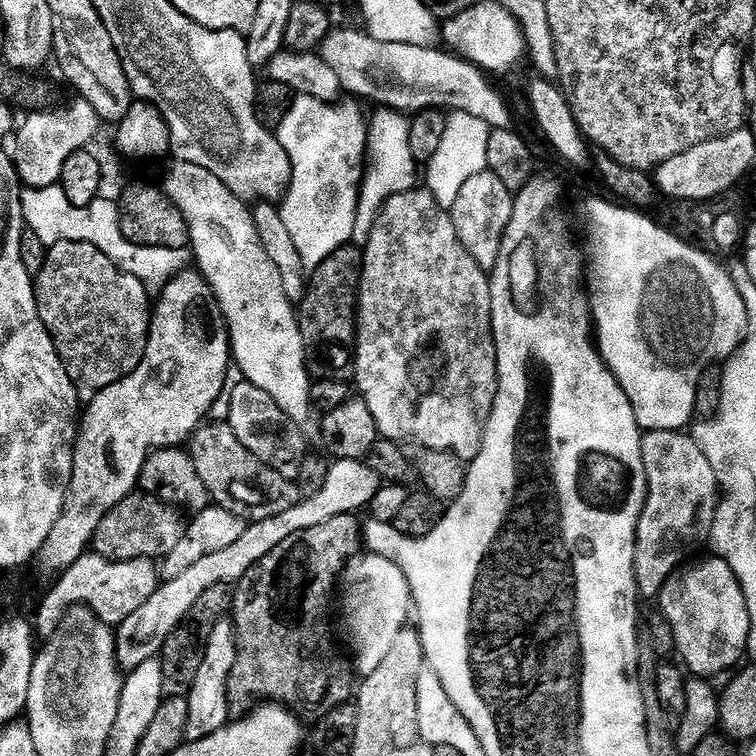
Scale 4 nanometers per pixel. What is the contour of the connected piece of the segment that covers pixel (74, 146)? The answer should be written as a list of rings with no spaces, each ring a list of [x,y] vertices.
[[[75,99],[74,104],[62,110],[45,110],[29,113],[23,125],[19,125],[13,142],[14,150],[10,155],[19,174],[21,183],[27,188],[55,187],[62,174],[63,163],[70,154],[83,151],[95,136],[100,119],[88,102]]]

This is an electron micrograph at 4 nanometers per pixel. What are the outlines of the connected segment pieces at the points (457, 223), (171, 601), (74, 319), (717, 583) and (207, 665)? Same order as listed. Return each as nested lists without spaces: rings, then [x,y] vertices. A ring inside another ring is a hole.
[[[490,171],[474,174],[474,178],[466,181],[458,198],[452,201],[450,211],[454,230],[458,230],[458,238],[462,246],[466,246],[466,254],[478,262],[478,266],[490,270],[498,262],[498,250],[502,246],[502,238],[508,229],[512,217],[513,193],[502,186],[502,182]]]
[[[338,460],[329,467],[326,482],[322,482],[322,490],[305,495],[298,506],[290,506],[290,510],[282,510],[282,514],[274,514],[274,518],[257,520],[245,527],[242,538],[238,542],[218,550],[214,554],[206,554],[195,566],[190,566],[178,578],[163,581],[130,618],[126,618],[115,629],[116,660],[121,669],[131,670],[142,666],[142,662],[150,662],[160,655],[160,643],[176,628],[183,625],[190,614],[194,602],[202,598],[202,590],[210,590],[210,586],[226,584],[235,585],[251,568],[278,542],[290,538],[290,534],[298,534],[298,530],[310,530],[310,526],[318,526],[322,522],[330,522],[335,516],[347,516],[359,513],[359,508],[367,509],[376,492],[382,486],[381,478],[370,470],[363,460]]]
[[[63,240],[62,242],[51,245],[51,247],[47,249],[42,270],[35,273],[34,287],[36,289],[38,314],[42,318],[46,330],[58,350],[58,354],[66,366],[66,374],[70,378],[70,382],[76,387],[76,395],[80,397],[81,401],[87,402],[92,400],[99,392],[106,390],[106,386],[114,386],[114,382],[126,378],[140,365],[144,357],[144,351],[148,345],[148,328],[152,325],[150,300],[148,304],[150,293],[138,278],[134,278],[134,274],[122,271],[115,262],[111,261],[110,258],[106,258],[106,254],[102,254],[102,250],[98,250],[98,246],[87,244],[86,242],[74,242],[73,240]]]
[[[711,559],[681,567],[658,597],[659,611],[674,630],[675,651],[678,656],[680,652],[683,667],[696,678],[713,678],[727,668],[735,669],[748,651],[750,614],[742,586],[725,560]]]
[[[222,618],[209,631],[204,646],[202,666],[198,666],[198,678],[194,678],[194,686],[186,697],[188,702],[188,717],[186,718],[185,741],[201,740],[229,723],[228,714],[228,679],[230,670],[234,670],[236,661],[236,638],[231,619]]]

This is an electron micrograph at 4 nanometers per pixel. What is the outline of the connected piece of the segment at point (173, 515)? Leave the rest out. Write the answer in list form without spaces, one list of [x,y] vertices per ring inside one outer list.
[[[137,490],[131,496],[122,498],[110,514],[102,518],[102,523],[94,534],[90,545],[95,555],[107,560],[150,560],[159,561],[178,542],[182,542],[182,534],[186,527],[186,520],[181,509],[160,500],[157,496],[149,496],[143,490]]]

